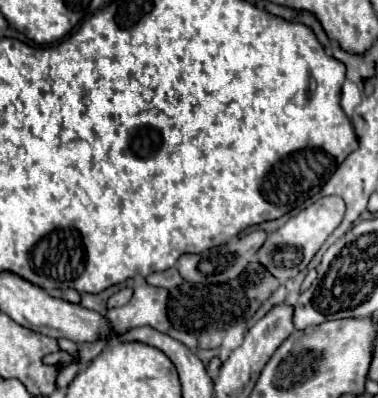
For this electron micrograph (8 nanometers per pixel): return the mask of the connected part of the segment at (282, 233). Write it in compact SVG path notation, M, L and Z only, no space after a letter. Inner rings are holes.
M322 197L314 201L310 207L300 211L296 217L292 217L286 225L282 225L278 231L274 231L266 243L258 251L258 261L280 281L296 277L320 251L322 243L328 239L328 235L340 225L344 219L346 205L342 197Z

